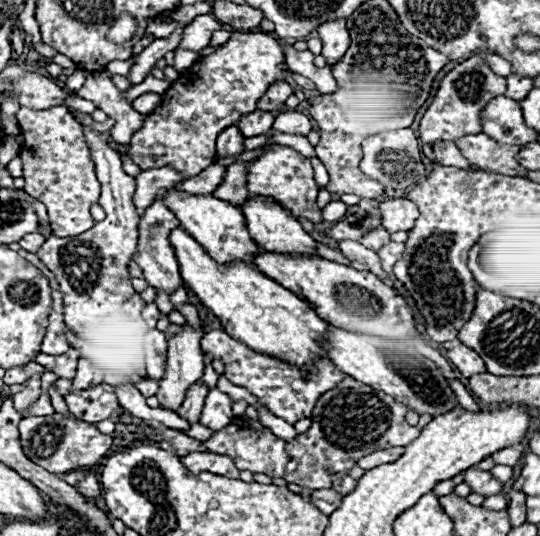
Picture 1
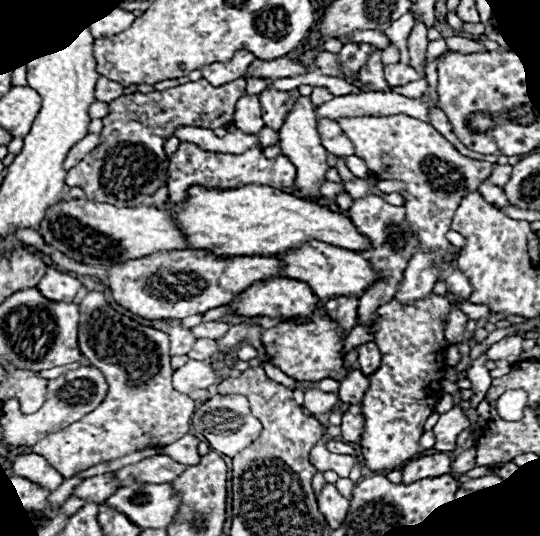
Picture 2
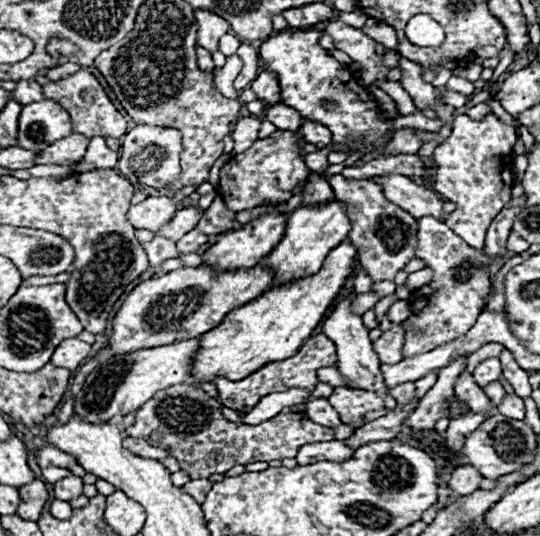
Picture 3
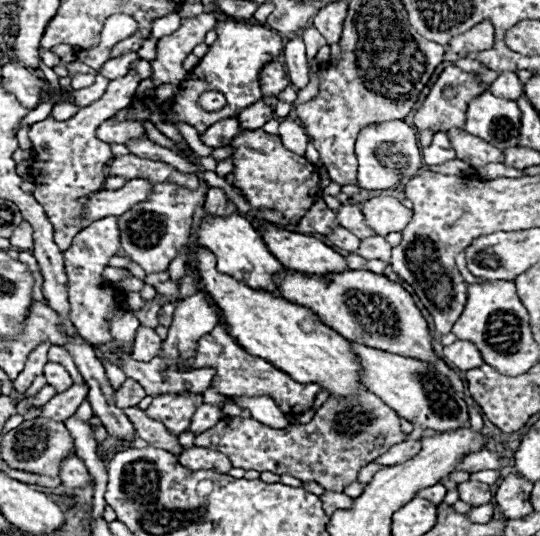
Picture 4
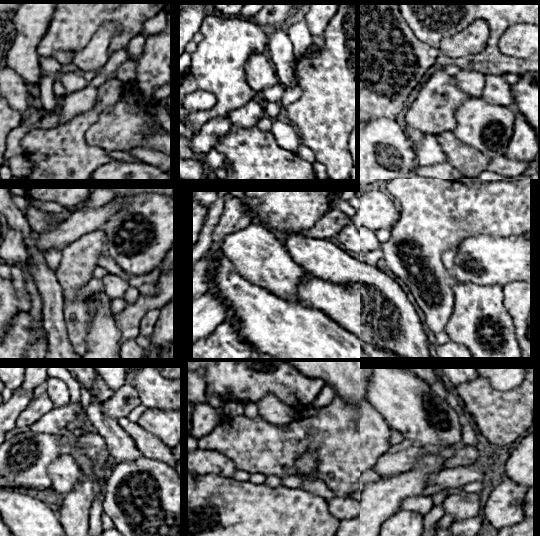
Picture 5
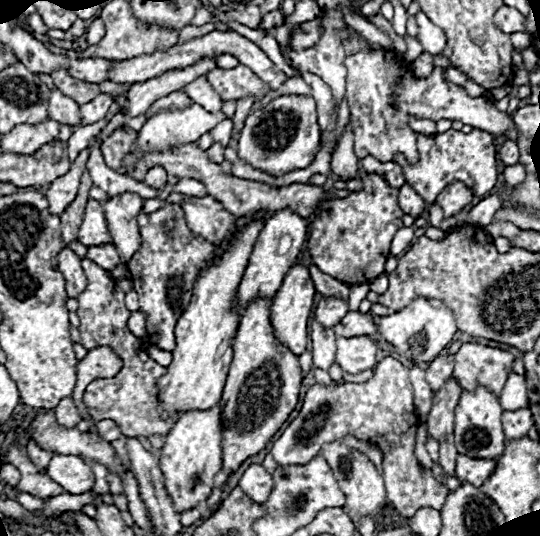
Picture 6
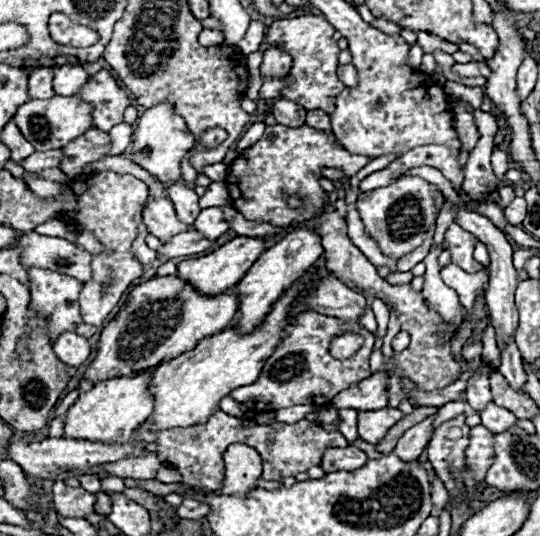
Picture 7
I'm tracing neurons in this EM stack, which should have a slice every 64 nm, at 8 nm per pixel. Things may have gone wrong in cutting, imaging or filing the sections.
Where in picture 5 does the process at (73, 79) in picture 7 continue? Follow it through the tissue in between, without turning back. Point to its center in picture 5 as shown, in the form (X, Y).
(472, 83)

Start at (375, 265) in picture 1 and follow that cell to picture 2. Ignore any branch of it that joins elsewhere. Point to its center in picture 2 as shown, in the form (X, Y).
(211, 330)

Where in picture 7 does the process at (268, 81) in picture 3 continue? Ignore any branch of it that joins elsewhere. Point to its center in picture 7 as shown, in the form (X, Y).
(274, 65)

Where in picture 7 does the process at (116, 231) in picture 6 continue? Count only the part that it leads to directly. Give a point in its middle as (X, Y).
(371, 394)

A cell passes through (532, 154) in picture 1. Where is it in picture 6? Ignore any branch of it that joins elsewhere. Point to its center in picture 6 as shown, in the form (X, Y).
(447, 456)

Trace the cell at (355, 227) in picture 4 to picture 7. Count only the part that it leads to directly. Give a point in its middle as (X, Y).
(186, 203)

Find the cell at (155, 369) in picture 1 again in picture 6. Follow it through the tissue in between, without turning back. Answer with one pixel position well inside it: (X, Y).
(157, 178)

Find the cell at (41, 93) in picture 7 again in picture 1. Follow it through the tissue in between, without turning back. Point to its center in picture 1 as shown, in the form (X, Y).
(519, 87)

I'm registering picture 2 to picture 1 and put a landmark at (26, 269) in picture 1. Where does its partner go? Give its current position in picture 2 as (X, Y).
(485, 147)

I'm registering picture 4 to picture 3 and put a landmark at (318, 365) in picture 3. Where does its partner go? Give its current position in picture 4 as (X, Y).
(218, 362)

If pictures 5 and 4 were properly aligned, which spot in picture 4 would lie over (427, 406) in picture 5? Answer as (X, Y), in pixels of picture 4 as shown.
(434, 395)

